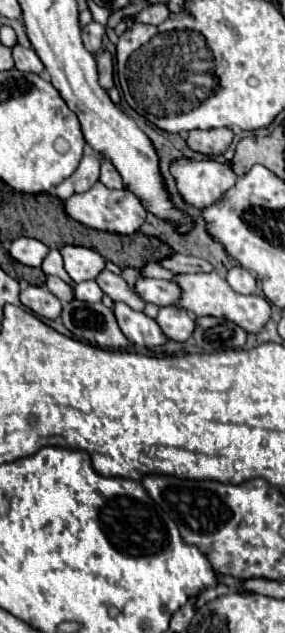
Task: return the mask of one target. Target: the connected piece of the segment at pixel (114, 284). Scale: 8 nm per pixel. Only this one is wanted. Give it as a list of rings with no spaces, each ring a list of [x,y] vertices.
[[[104,270],[96,282],[100,284],[100,288],[114,300],[114,302],[124,302],[128,304],[132,310],[144,310],[144,300],[126,284],[126,280],[110,270]]]

